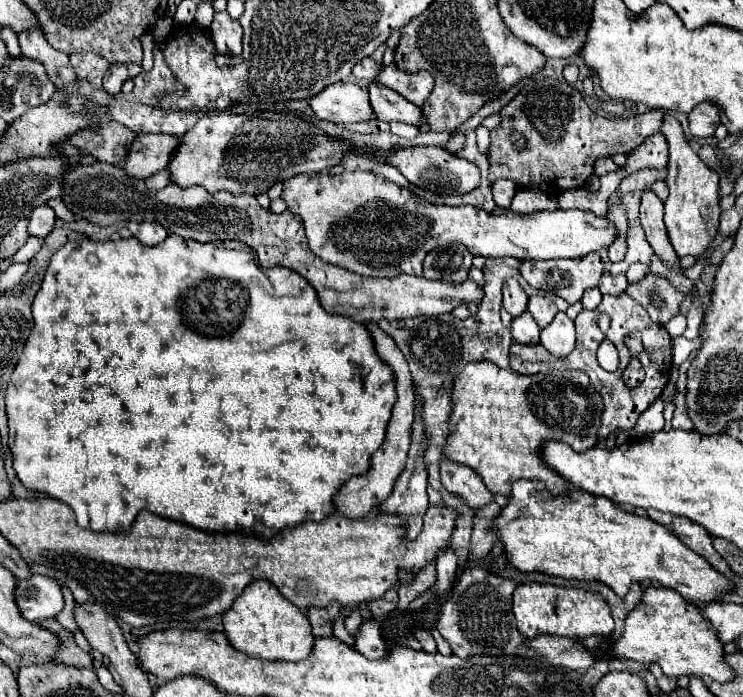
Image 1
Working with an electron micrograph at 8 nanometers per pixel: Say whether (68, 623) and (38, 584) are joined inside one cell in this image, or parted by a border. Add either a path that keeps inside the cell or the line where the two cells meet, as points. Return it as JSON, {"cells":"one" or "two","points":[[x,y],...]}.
{"cells":"two","points":[[55,618],[56,615],[60,613],[64,608],[64,597],[62,595],[62,590],[58,583],[56,582],[56,580]]}

